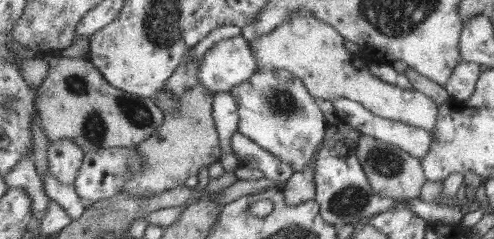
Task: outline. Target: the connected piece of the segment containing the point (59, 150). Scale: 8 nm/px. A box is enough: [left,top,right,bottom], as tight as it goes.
[47,139,86,185]

